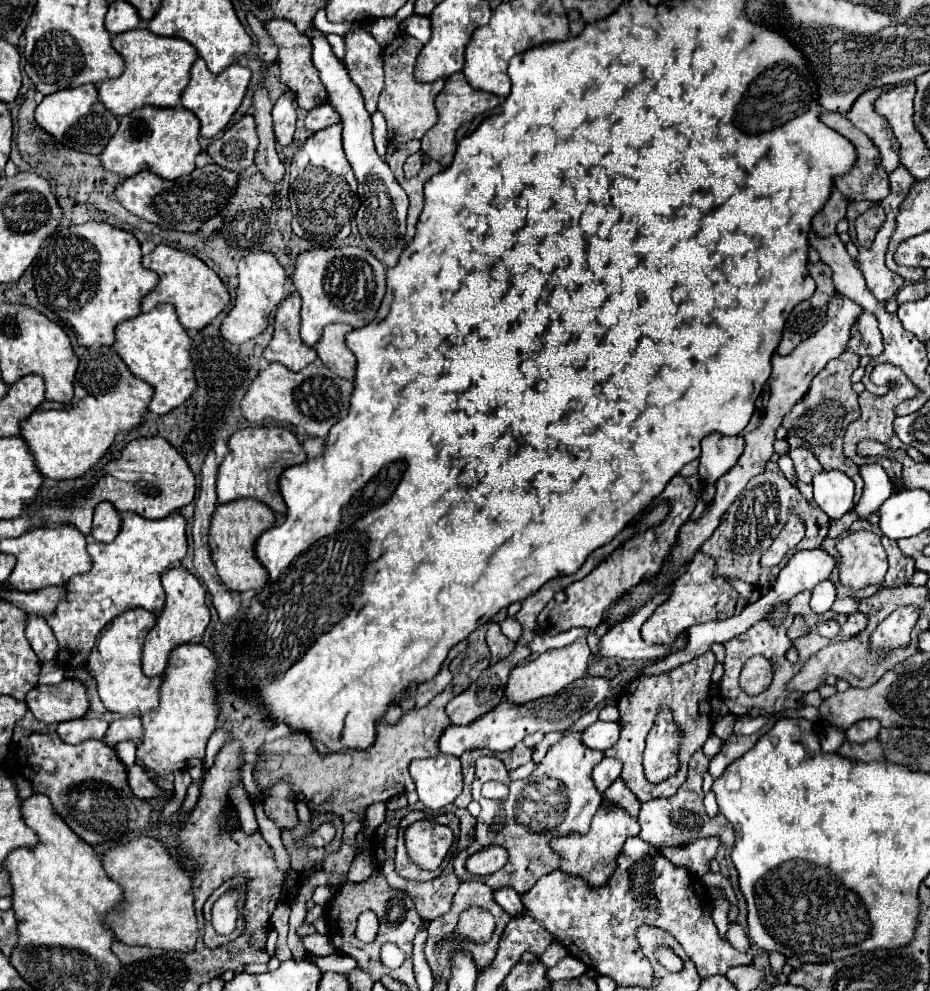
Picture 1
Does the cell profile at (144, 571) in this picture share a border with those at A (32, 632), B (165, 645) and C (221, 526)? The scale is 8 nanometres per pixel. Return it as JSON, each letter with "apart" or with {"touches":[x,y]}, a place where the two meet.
{"A":{"touches":[53,636]},"B":{"touches":[162,586]},"C":"apart"}

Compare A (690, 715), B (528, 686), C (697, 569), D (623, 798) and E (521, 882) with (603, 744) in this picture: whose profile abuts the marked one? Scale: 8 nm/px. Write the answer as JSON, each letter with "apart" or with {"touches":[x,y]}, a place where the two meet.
{"A":{"touches":[617,738]},"B":"apart","C":"apart","D":"apart","E":{"touches":[587,746]}}

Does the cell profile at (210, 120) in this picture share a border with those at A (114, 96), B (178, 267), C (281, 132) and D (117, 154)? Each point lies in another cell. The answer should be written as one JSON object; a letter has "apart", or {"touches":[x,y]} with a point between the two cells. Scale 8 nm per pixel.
{"A":{"touches":[187,82]},"B":"apart","C":"apart","D":{"touches":[194,114]}}

